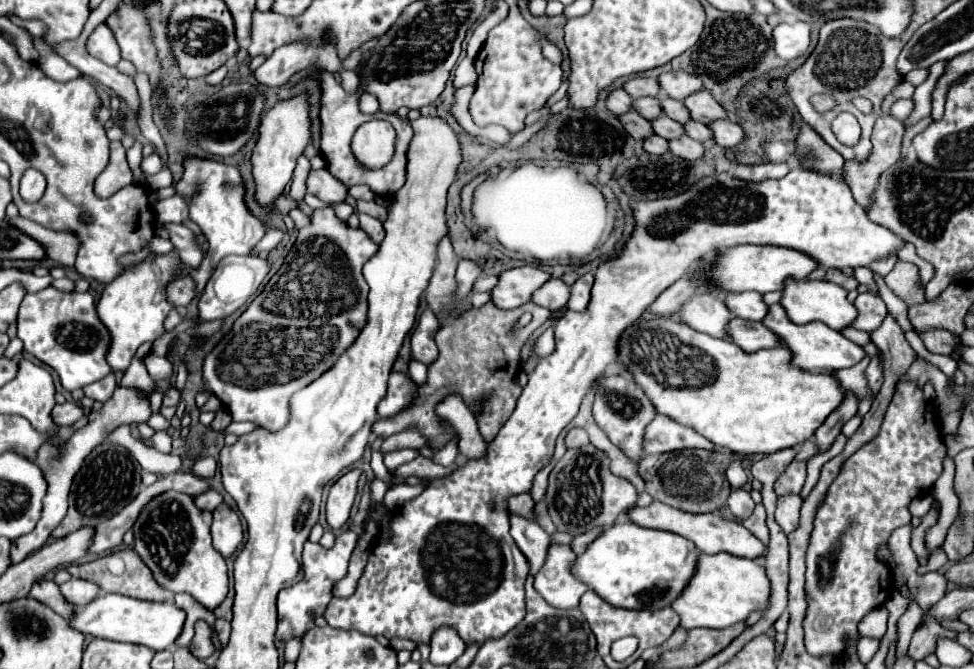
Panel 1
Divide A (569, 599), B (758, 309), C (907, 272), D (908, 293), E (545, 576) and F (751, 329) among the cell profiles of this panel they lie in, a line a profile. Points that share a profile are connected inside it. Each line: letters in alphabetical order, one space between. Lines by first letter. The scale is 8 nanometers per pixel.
A E
B
C D
F

